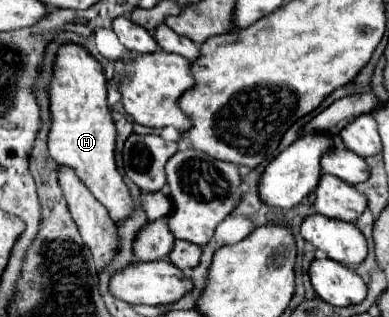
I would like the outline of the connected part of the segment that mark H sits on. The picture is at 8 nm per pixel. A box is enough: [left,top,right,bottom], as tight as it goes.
[48,43,132,221]

